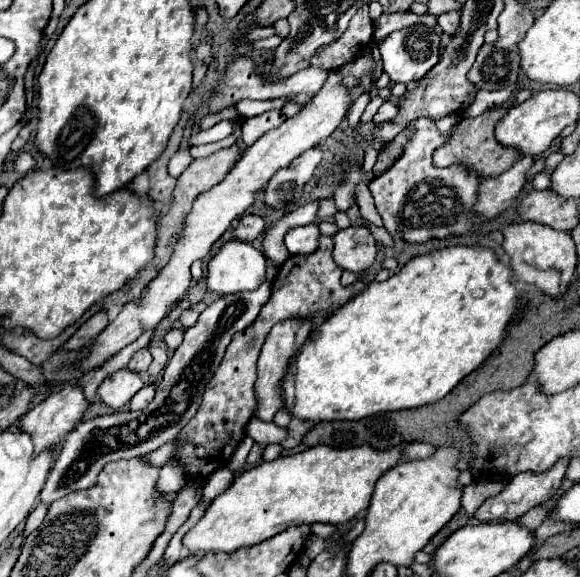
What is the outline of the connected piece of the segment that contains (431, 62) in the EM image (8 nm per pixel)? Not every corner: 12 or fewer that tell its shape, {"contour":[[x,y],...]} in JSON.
{"contour":[[425,24],[379,44],[391,82],[421,80],[439,62],[441,36]]}

